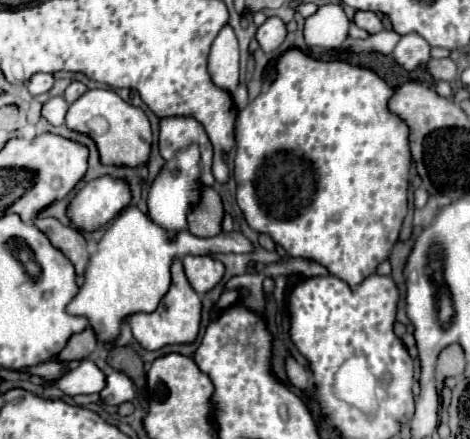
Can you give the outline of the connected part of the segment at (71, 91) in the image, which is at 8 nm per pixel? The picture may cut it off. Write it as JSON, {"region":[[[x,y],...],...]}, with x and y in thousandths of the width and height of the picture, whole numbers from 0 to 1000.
{"region":[[[155,185],[155,189],[138,203],[138,216],[134,216],[134,221],[138,221],[143,235],[155,235],[155,230],[168,226],[181,207],[185,207],[185,198],[181,198],[172,185]]]}

